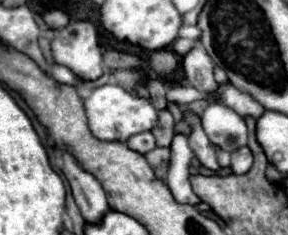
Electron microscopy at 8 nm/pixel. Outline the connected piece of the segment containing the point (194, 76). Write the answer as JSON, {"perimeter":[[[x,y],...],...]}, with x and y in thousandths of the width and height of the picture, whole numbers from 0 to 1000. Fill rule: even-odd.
{"perimeter":[[[677,187],[635,247],[628,281],[649,340],[698,391],[747,391],[753,349],[740,332],[740,264],[698,187]]]}

